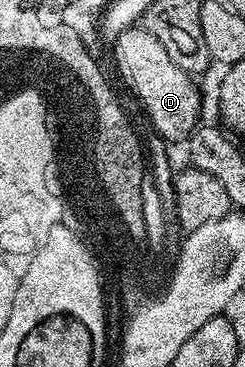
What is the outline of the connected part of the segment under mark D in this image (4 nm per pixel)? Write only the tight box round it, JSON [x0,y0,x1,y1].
[113,27,202,143]

